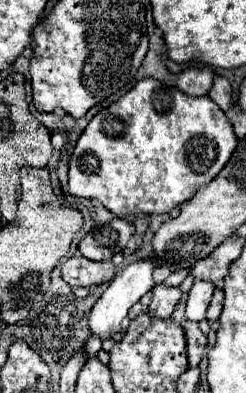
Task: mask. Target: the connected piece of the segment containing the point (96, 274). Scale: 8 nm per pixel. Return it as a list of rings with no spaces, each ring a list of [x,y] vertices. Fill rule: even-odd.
[[[82,255],[70,257],[62,267],[62,279],[72,287],[92,287],[114,279],[116,267],[112,261],[90,261]]]

